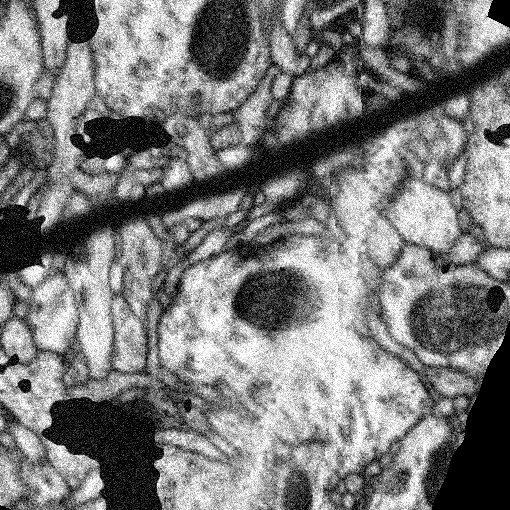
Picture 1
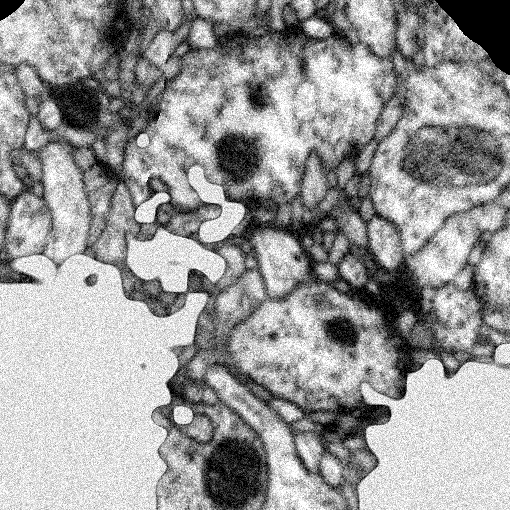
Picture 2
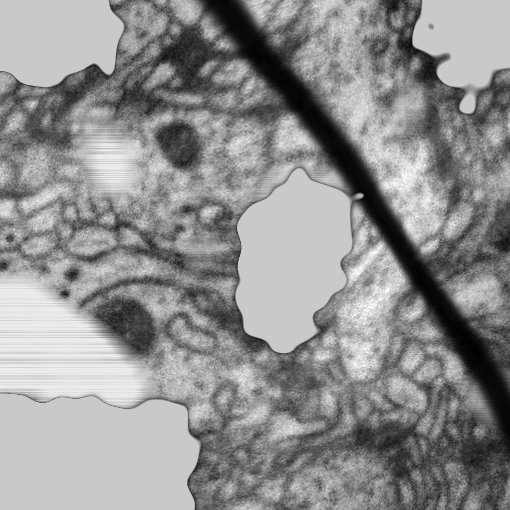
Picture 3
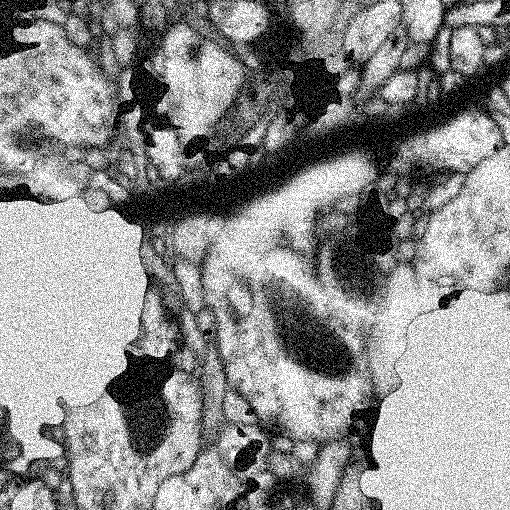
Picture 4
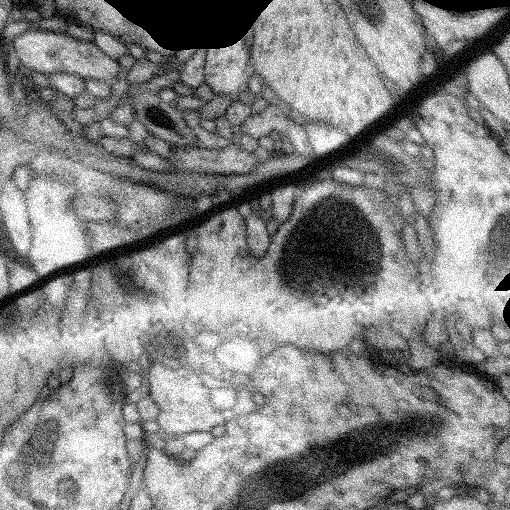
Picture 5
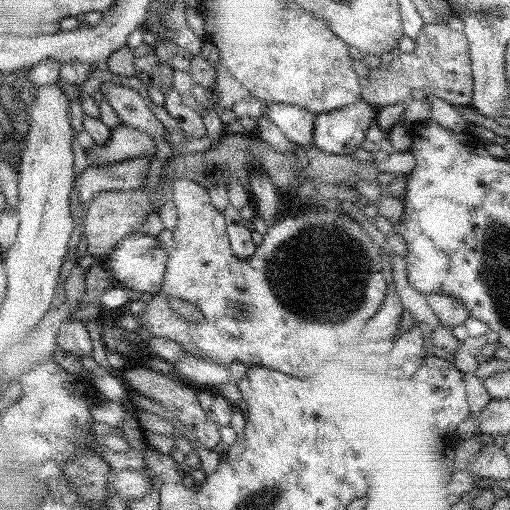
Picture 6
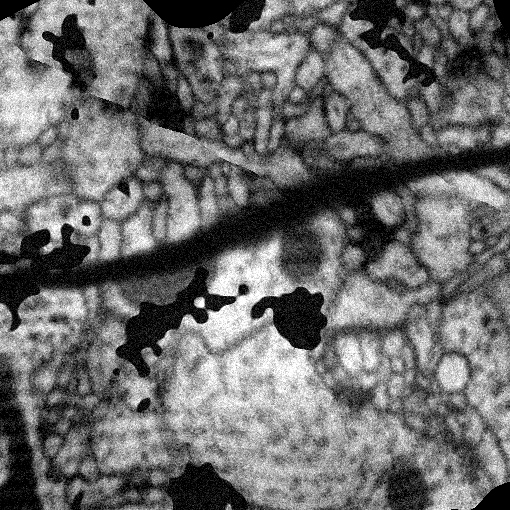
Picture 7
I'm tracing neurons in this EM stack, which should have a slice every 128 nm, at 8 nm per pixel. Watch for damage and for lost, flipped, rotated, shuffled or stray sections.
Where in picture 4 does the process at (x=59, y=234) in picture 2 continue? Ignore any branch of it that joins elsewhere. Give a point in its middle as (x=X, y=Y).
(x=200, y=76)

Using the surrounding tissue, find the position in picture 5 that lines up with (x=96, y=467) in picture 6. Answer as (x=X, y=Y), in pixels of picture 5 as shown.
(x=109, y=462)

